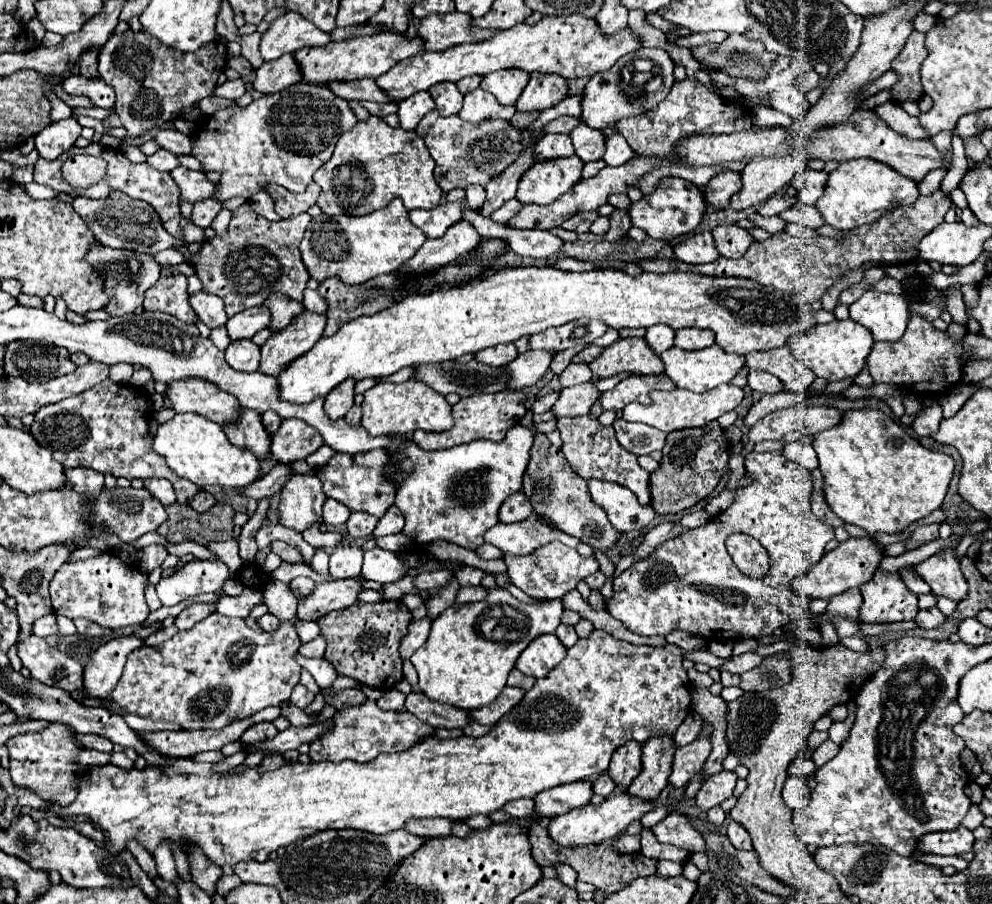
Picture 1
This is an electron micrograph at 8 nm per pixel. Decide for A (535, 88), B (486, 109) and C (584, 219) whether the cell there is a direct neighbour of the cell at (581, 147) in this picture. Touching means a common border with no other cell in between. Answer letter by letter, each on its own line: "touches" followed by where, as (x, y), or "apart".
A: apart
B: apart
C: apart

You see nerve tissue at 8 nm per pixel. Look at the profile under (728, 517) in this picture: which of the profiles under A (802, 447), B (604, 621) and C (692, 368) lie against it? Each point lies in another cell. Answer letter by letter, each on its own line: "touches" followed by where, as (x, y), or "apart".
A: touches (794, 461)
B: touches (629, 629)
C: apart

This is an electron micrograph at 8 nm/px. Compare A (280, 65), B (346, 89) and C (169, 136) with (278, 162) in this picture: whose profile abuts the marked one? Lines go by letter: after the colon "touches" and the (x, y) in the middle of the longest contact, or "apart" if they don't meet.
A: touches (283, 89)
B: touches (335, 94)
C: touches (190, 143)

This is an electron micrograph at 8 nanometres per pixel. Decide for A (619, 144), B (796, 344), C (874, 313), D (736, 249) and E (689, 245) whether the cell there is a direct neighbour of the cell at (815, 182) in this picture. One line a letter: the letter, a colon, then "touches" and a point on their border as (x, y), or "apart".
A: apart
B: apart
C: apart
D: apart
E: apart

